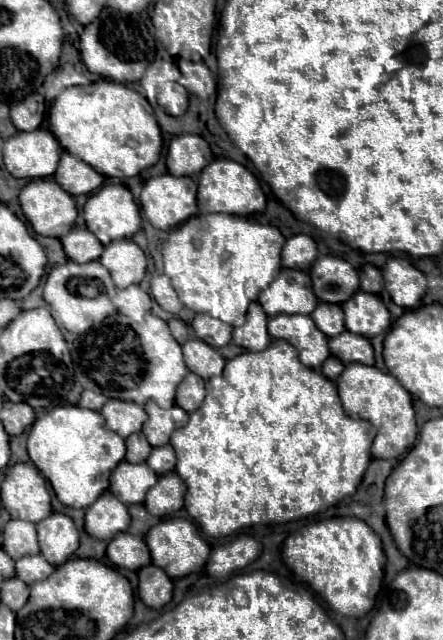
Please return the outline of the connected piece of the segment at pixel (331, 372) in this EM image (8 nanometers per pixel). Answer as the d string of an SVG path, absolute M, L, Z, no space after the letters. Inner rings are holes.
M329 356L329 358L325 360L325 364L323 364L323 370L321 370L321 372L323 372L323 376L327 376L329 380L333 380L333 382L335 382L335 380L337 380L337 376L343 372L343 368L345 368L345 366L343 366L343 362L341 362L341 360L337 360L335 356Z

